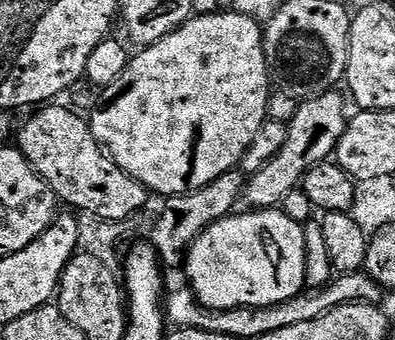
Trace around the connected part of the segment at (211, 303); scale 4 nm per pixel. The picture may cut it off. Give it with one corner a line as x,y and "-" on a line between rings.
277,208
244,211
207,226
185,253
183,271
188,287
205,308
226,312
228,308
275,306
305,288
304,227

